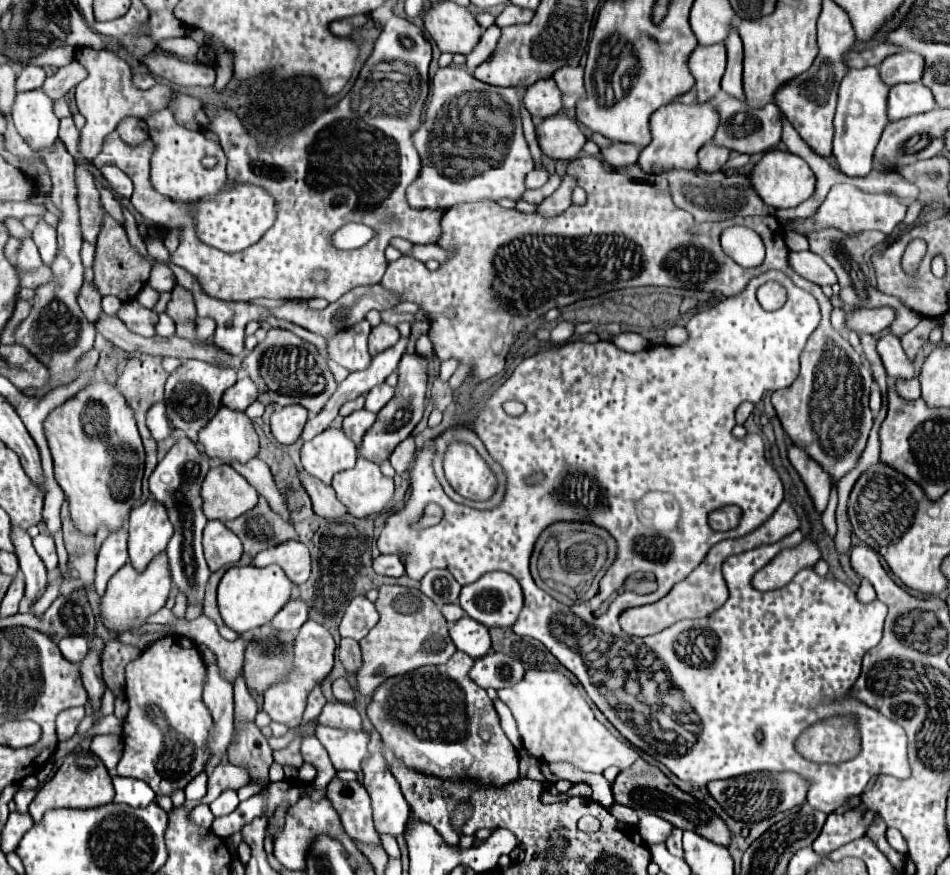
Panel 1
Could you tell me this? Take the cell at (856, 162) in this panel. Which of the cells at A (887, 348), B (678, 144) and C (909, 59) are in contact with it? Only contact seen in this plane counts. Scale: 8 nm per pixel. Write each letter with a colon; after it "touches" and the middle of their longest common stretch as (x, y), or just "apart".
A: apart
B: apart
C: touches (881, 77)

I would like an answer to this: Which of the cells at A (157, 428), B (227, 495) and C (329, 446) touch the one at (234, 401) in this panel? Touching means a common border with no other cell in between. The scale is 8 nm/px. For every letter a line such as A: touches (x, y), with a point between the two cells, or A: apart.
A: apart
B: apart
C: apart

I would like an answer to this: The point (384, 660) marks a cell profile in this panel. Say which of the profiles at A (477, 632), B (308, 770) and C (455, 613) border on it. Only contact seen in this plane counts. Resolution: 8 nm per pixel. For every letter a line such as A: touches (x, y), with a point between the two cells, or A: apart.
A: touches (451, 638)
B: apart
C: touches (443, 615)

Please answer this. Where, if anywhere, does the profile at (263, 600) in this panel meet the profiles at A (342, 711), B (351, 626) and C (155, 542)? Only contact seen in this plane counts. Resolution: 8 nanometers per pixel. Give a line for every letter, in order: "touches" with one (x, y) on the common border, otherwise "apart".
A: apart
B: apart
C: apart

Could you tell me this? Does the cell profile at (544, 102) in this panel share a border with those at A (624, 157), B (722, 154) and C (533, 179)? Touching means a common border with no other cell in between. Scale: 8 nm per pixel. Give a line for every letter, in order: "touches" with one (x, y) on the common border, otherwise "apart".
A: apart
B: apart
C: apart

